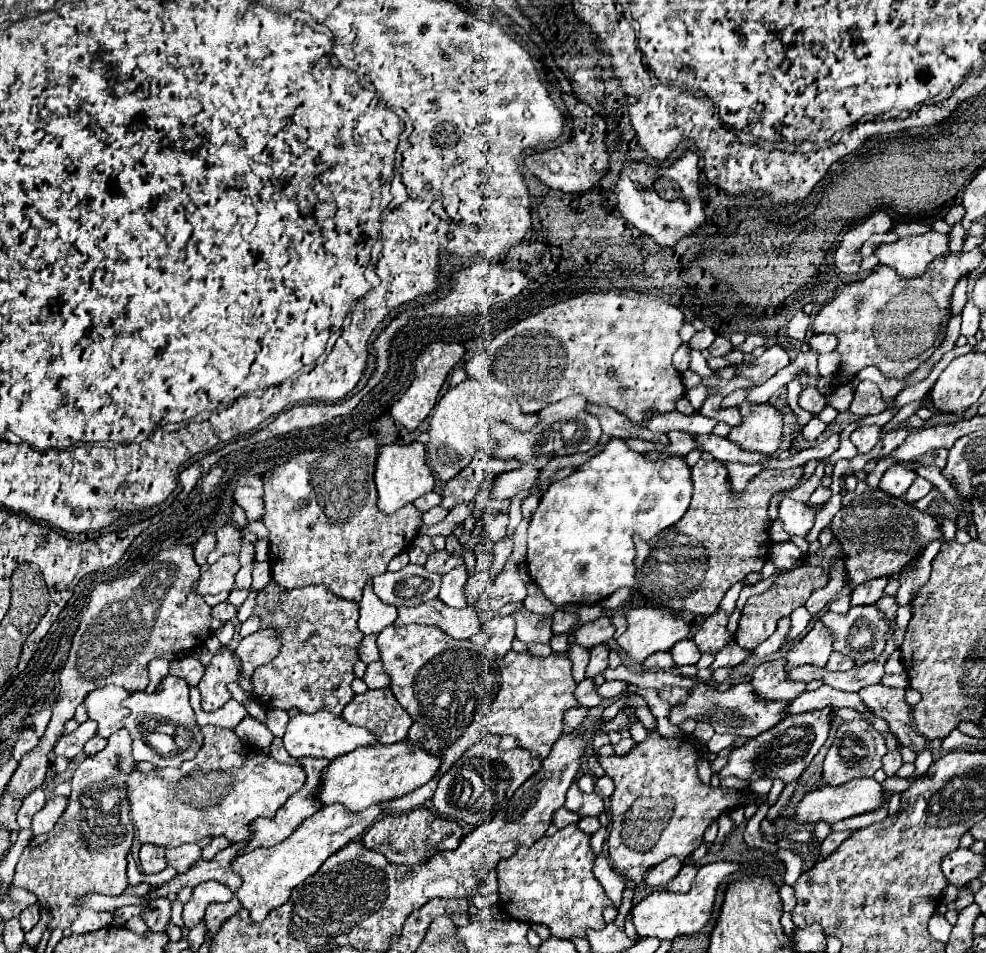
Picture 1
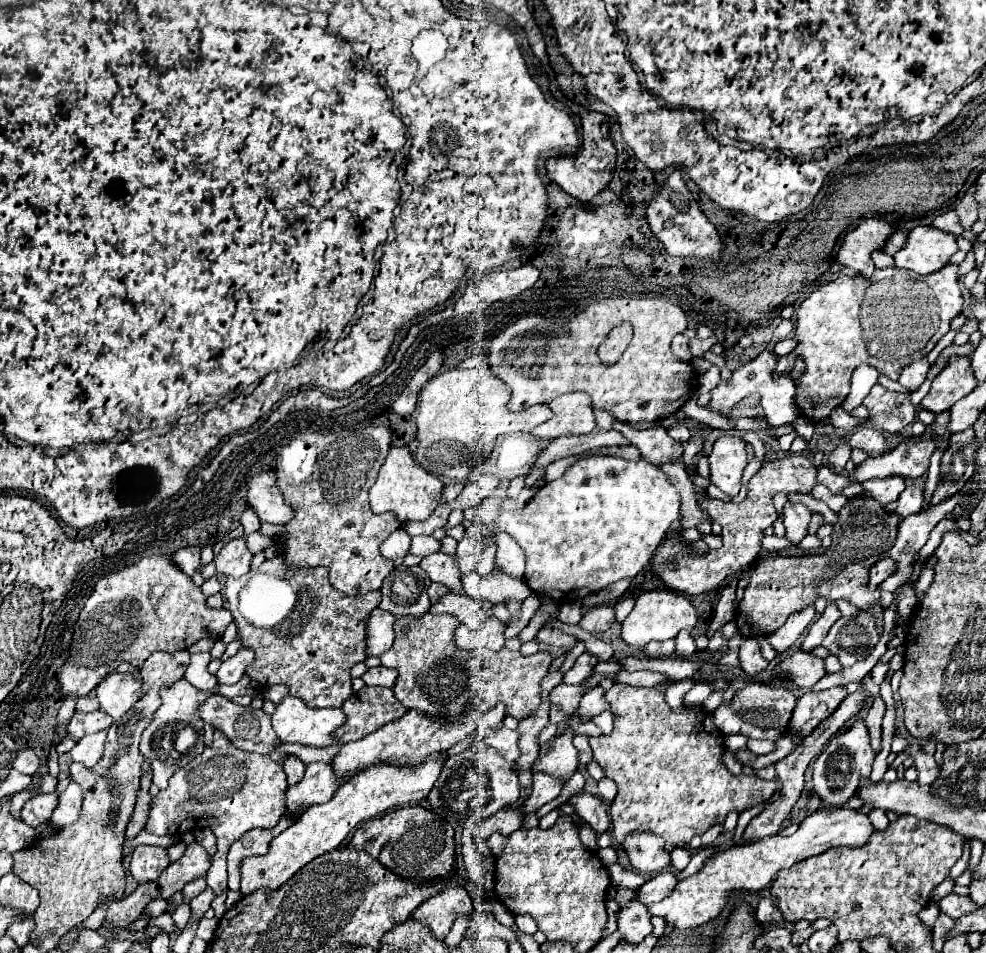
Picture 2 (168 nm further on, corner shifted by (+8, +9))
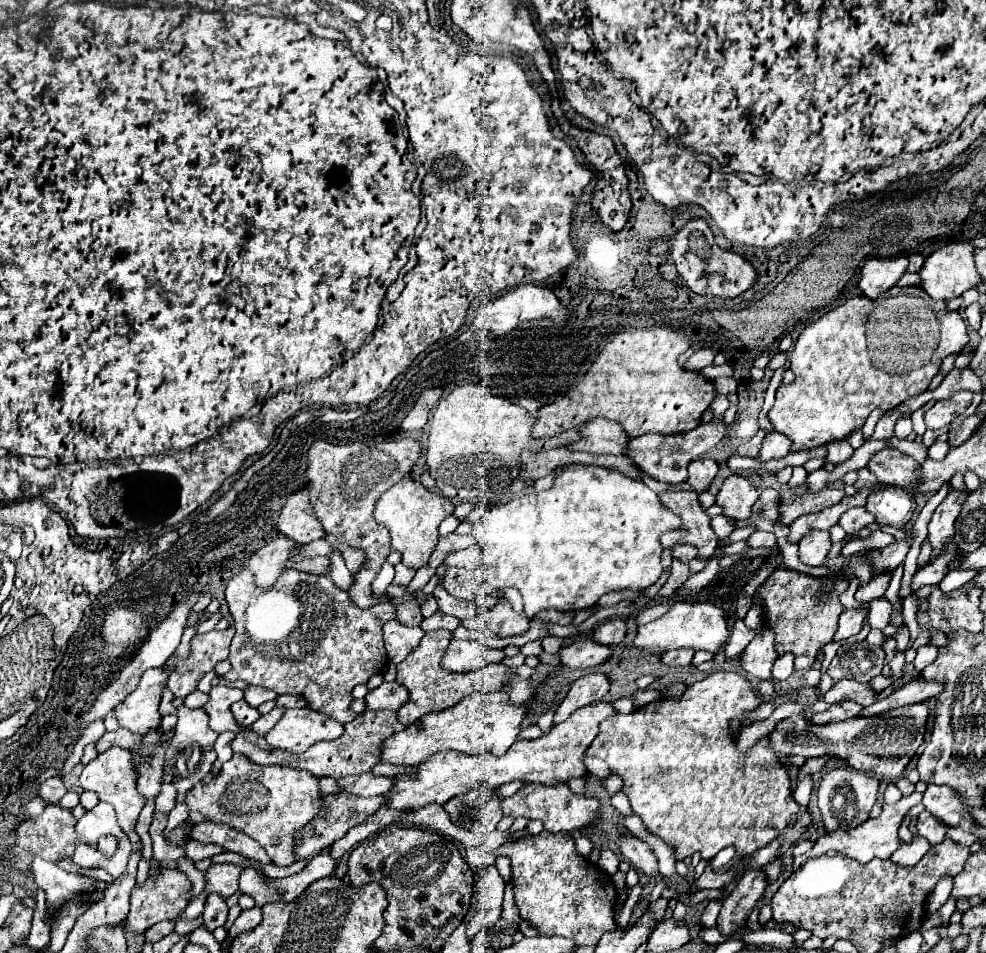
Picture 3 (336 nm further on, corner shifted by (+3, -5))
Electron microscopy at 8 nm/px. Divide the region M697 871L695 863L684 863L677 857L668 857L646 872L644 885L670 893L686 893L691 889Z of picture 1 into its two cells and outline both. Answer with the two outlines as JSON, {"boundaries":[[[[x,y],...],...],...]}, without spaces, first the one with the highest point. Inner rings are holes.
{"boundaries":[[[[668,857],[665,861],[661,861],[658,865],[649,869],[649,872],[646,872],[644,885],[654,889],[665,887],[677,876],[684,864],[677,857]]],[[[686,862],[679,873],[677,873],[677,876],[674,877],[668,885],[661,888],[662,891],[670,893],[686,893],[691,889],[691,884],[694,881],[694,877],[696,877],[697,871],[698,867],[695,863]]]]}

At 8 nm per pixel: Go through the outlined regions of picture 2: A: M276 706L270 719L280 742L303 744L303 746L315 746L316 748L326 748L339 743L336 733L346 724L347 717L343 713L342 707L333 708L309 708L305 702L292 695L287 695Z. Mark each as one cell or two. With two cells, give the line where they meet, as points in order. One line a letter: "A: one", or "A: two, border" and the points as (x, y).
A: one

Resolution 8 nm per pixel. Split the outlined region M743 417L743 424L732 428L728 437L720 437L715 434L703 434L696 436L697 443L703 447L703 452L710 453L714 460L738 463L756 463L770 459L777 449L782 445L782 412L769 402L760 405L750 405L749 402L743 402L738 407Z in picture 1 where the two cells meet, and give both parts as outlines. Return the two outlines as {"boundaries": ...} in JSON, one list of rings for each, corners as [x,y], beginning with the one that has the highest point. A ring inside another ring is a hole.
{"boundaries":[[[[743,402],[738,409],[743,424],[732,428],[728,439],[746,452],[773,455],[782,445],[782,412],[769,402],[760,405]]],[[[703,434],[696,436],[697,443],[703,447],[703,452],[710,453],[714,460],[738,463],[756,463],[758,461],[766,461],[770,456],[757,452],[746,452],[735,443],[732,443],[728,437],[720,437],[715,434]]]]}

